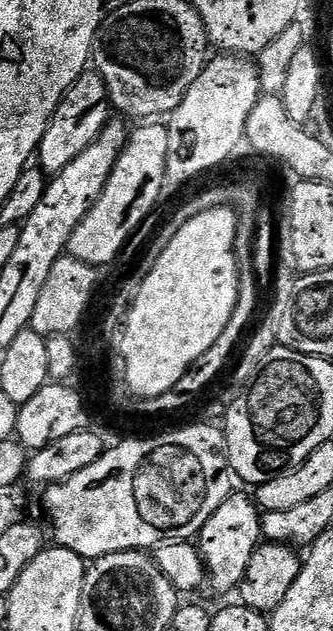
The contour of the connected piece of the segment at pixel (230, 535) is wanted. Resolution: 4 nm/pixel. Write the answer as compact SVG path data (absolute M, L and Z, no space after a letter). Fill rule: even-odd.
M234 493L206 521L198 536L198 550L204 556L204 565L210 587L216 591L232 591L243 584L250 557L254 557L256 548L262 542L262 512L255 500L240 493Z

